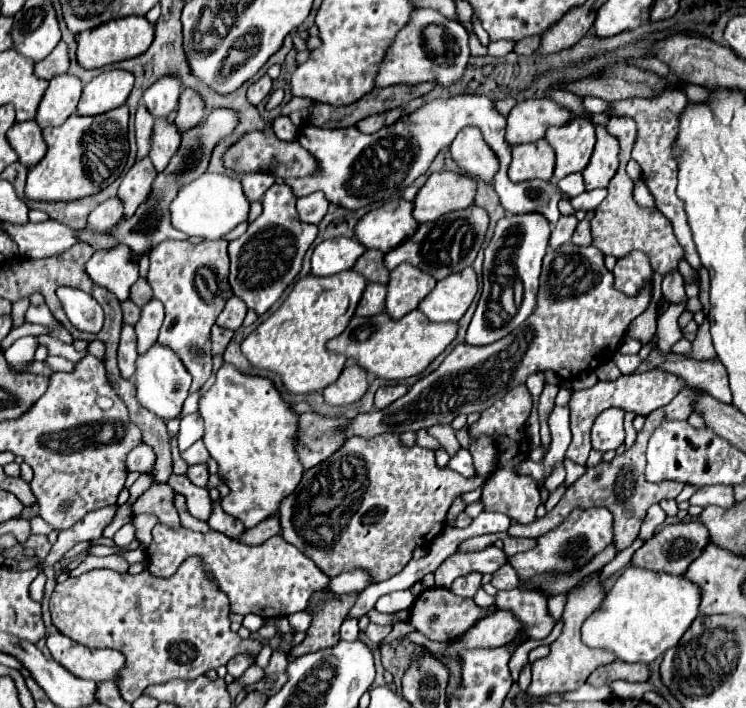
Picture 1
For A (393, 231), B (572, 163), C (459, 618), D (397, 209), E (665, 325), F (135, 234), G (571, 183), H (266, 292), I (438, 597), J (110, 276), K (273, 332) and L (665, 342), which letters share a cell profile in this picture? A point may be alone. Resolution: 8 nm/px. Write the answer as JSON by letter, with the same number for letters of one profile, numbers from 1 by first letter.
{"A":1,"B":2,"C":3,"D":1,"E":4,"F":5,"G":6,"H":7,"I":3,"J":8,"K":9,"L":4}

